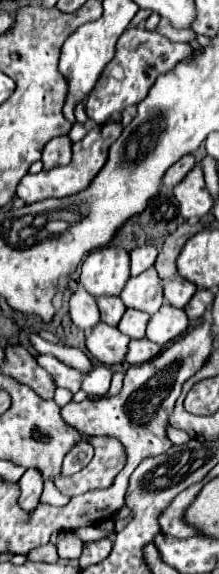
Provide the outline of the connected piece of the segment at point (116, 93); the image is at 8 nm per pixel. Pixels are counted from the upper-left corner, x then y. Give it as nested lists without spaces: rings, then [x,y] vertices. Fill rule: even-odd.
[[[129,28],[117,42],[117,56],[115,62],[125,62],[125,78],[123,80],[115,80],[115,78],[107,78],[107,82],[103,86],[95,86],[89,94],[89,98],[85,100],[85,112],[89,116],[89,120],[93,120],[95,124],[103,124],[107,122],[113,114],[125,110],[127,106],[139,104],[149,88],[155,84],[155,80],[161,74],[171,72],[179,62],[189,60],[195,54],[195,50],[189,44],[181,44],[181,42],[171,42],[169,38],[165,38],[159,32],[151,32],[151,30],[141,30],[141,28]]]

